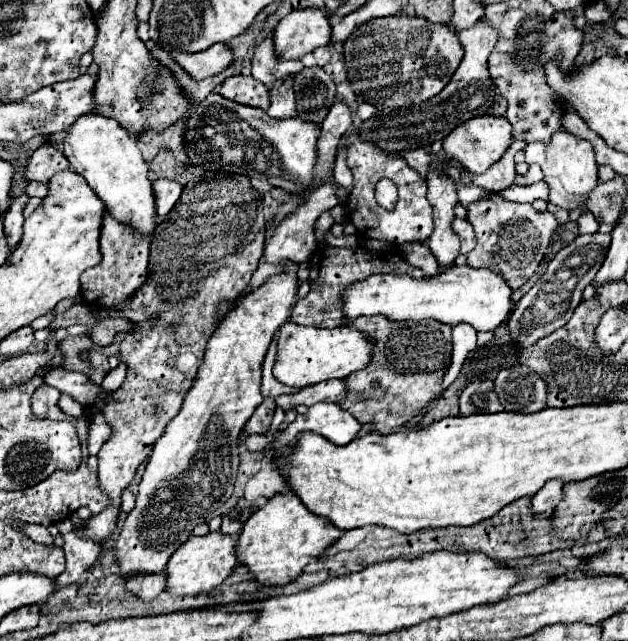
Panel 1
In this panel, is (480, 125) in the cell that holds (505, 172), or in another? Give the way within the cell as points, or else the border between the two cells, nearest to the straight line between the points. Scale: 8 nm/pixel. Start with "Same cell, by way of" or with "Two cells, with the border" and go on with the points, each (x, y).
Two cells, with the border (472, 175), (484, 174), (497, 160), (502, 159), (503, 154), (509, 149), (514, 139)

